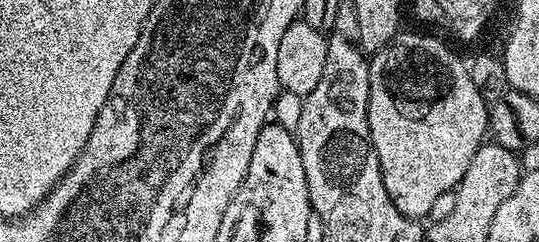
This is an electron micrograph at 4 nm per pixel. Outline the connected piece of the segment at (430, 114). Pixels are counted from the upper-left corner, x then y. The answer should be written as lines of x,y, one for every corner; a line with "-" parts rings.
399,31
398,35
369,57
370,89
368,90
368,130
370,144
380,162
384,190
392,198
396,210
405,216
429,217
432,202
440,194
453,192
464,178
476,150
488,136
490,114
488,102
472,86
466,69
467,61
461,60
446,44
434,36
421,36
418,32

